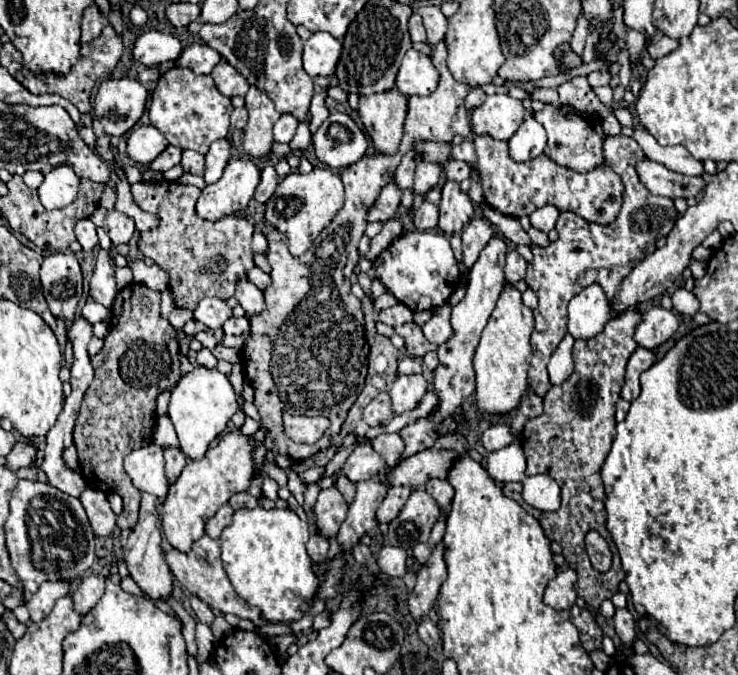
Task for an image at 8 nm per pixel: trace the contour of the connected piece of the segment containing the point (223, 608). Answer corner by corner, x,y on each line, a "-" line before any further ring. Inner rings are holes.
204,536
202,540
198,540
198,542
194,544
194,550
192,550
190,554
182,554
182,552
170,548
170,550
164,552
164,558
166,558
166,564
170,566
174,578
176,578
184,588
188,588
188,592
192,592
192,594
198,596
202,602
206,602
214,612
224,612
224,614
230,612
230,614
236,614
238,618
252,620
256,626
258,626
258,624
266,624
266,620
260,618
260,610
254,608
254,606
250,606
246,600
242,600
242,598
234,592
234,588
232,588
232,584
230,584
230,580
228,580
224,568
222,568
222,560
220,560
220,540
214,540
214,538

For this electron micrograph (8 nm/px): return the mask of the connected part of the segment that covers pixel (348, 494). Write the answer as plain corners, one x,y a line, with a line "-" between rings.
340,474
340,476
336,478
336,488
342,492
342,496
346,498
346,502
350,504
350,502
352,502
352,498
354,498
354,490
356,490
354,482
350,482
344,474

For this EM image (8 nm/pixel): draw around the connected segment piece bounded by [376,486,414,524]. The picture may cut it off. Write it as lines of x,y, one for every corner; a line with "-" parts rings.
394,486
394,488
390,488
384,502
380,504
380,508
376,512
378,522
388,524
390,520
394,520
398,516
398,512
404,508
406,500
410,498
410,492
414,492
414,488
410,488
410,486

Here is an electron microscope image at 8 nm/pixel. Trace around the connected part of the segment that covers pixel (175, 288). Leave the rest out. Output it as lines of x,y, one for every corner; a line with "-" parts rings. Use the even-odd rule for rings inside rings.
136,182
132,184
132,196
136,204
160,218
160,224
140,234
138,248
144,256
150,256
158,266
170,274
170,290
174,302
180,308
194,310
206,296
228,300
234,296
236,280
254,266
252,262
252,224
244,218
226,216
210,222
202,220
194,206
200,196
196,186
180,182

